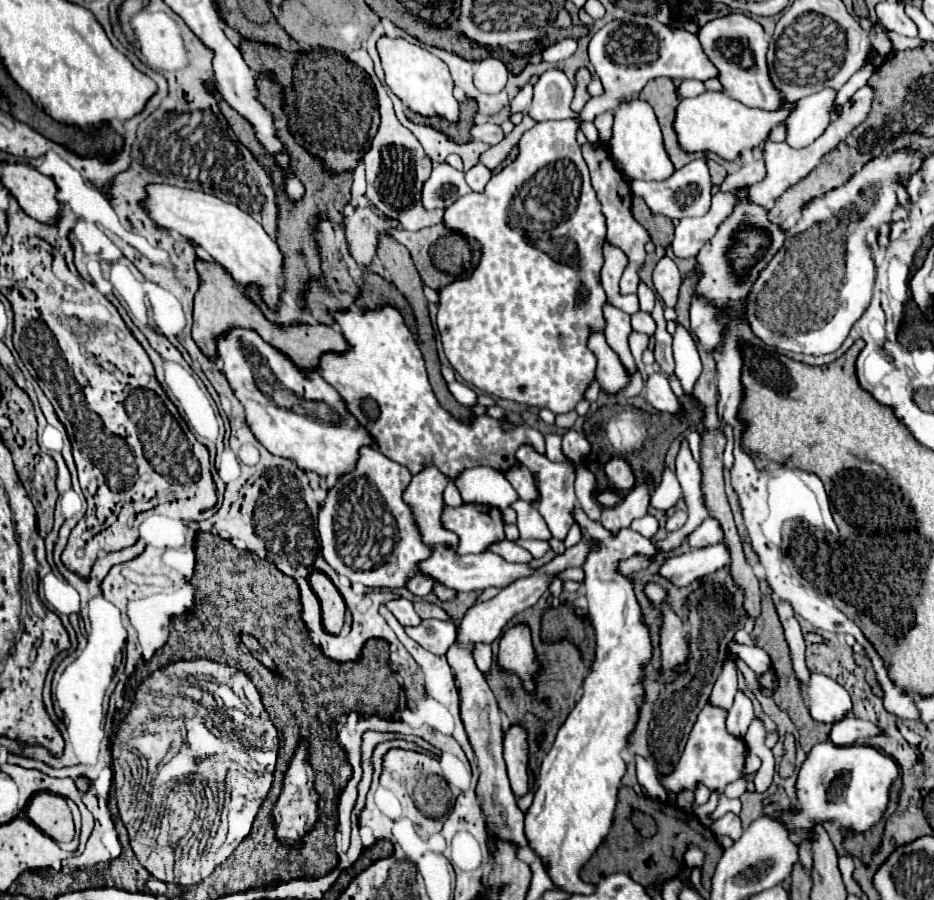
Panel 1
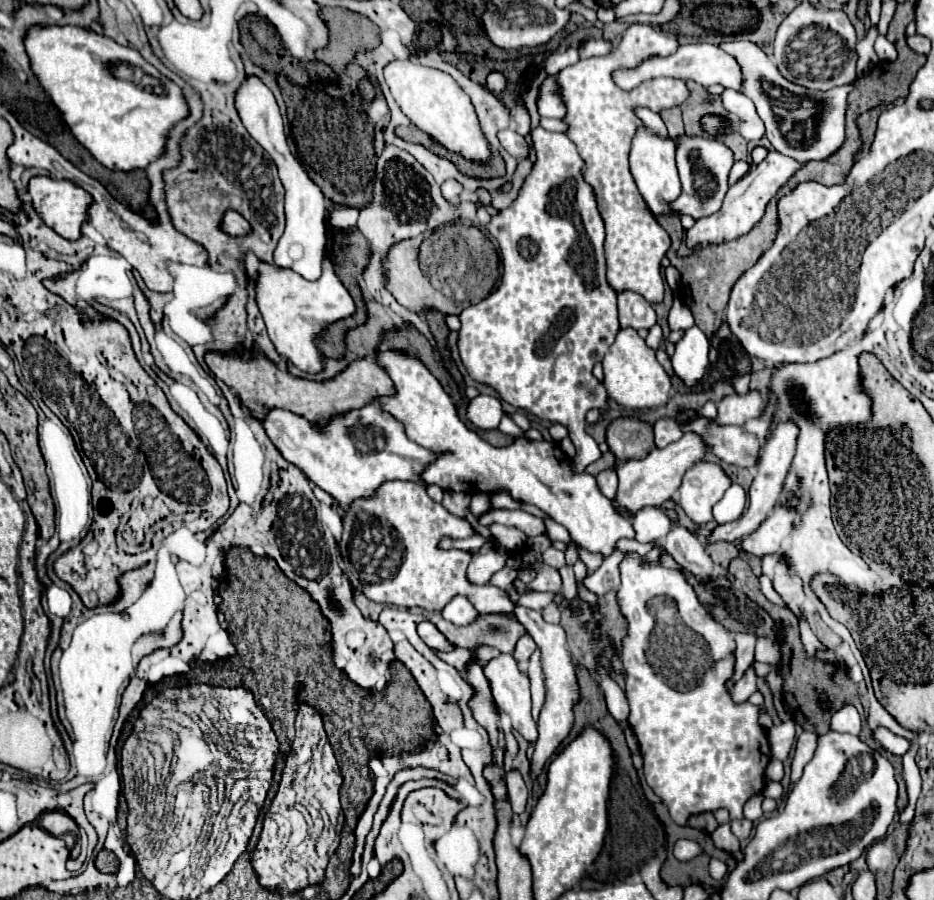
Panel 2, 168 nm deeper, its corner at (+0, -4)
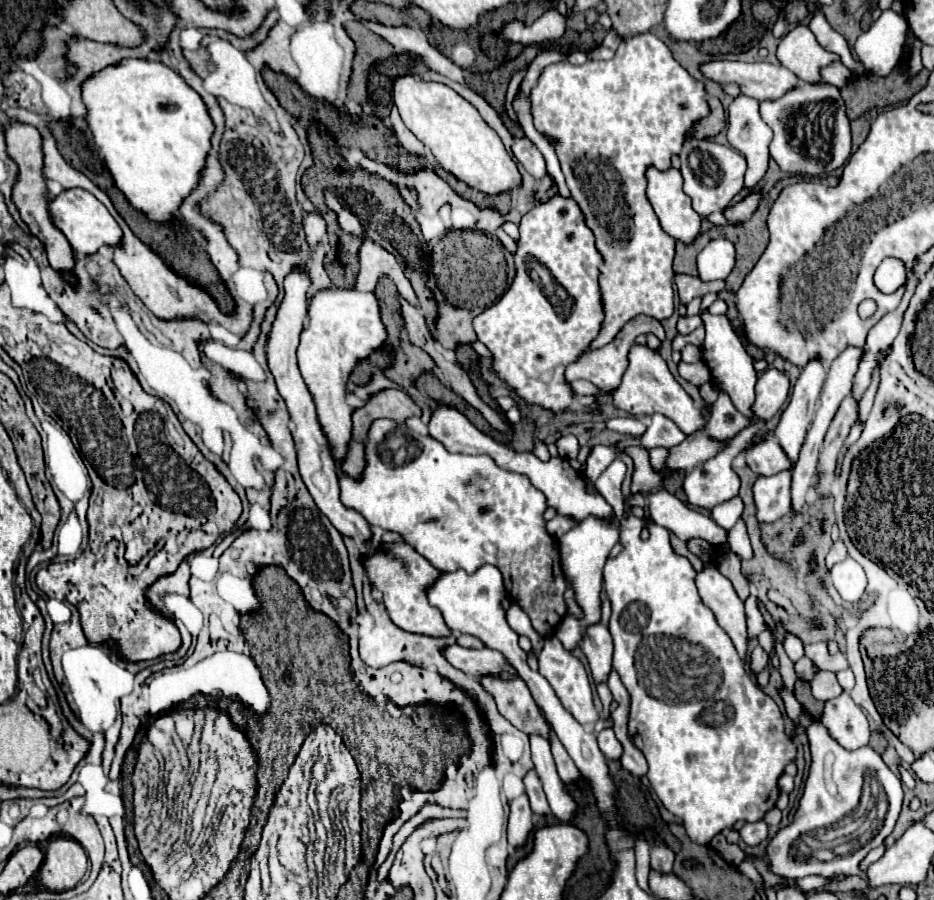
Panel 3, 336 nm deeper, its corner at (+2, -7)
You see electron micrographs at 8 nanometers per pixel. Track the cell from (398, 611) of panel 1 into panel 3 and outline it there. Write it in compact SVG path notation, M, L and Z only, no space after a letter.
M458 644L446 646L444 648L444 658L458 670L466 672L468 676L478 676L478 674L498 674L502 670L512 672L512 668L508 668L508 664L504 662L502 654L496 650L488 650L488 648L480 648L480 650L468 650L462 648Z

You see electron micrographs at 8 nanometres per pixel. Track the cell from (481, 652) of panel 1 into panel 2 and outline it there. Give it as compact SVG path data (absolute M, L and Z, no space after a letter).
M500 655L484 669L490 681L496 705L510 715L514 731L518 731L528 743L536 743L538 727L532 719L530 681L526 673L518 669L514 655Z

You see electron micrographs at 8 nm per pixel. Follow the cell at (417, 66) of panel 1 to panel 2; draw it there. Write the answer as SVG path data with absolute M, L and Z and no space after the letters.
M392 61L384 69L386 83L402 109L402 113L424 133L428 133L436 143L446 147L452 153L462 155L474 163L488 163L490 159L490 143L486 141L478 115L470 97L462 91L462 87L448 75L432 67L416 65L412 61Z

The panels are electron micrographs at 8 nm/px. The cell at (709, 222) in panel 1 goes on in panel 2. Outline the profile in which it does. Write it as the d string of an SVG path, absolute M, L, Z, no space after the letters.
M770 151L766 155L766 159L754 171L748 171L736 185L730 187L720 211L716 211L714 215L698 219L696 225L692 229L688 229L688 239L686 239L688 247L718 243L718 241L730 241L730 239L738 239L740 235L746 235L762 219L766 203L778 193L778 189L798 169L800 169L800 163L796 163L794 159L790 159L778 151Z

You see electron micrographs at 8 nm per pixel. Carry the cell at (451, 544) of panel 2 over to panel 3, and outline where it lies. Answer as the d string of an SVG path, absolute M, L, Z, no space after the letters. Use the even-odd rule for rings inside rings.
M376 420L376 424L372 424L364 444L364 460L366 466L358 480L346 472L338 472L340 500L344 506L360 512L376 530L402 534L402 538L438 570L466 570L472 574L482 564L498 566L510 600L528 612L534 630L544 638L554 634L552 630L566 614L562 598L566 580L560 568L558 542L546 532L546 522L542 520L546 496L536 490L526 476L498 468L488 456L452 454L438 440L412 432L406 424L396 424L394 420ZM480 508L486 508L486 512L482 514Z

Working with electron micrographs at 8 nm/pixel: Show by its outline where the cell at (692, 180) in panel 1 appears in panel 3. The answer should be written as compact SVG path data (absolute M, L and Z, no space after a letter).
M710 138L684 140L684 148L680 150L680 164L680 172L684 176L684 192L692 198L692 208L700 216L706 216L710 212L722 212L744 186L744 156L736 148L716 144Z

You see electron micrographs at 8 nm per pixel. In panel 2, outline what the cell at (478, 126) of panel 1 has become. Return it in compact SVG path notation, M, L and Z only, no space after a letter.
M504 129L502 133L498 133L498 139L502 143L502 147L516 159L526 159L530 153L530 145L526 143L526 139L510 129Z

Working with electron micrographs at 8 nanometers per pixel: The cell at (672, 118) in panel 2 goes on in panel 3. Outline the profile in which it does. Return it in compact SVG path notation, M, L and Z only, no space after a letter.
M708 96L708 108L710 108L710 114L692 126L692 132L690 132L692 136L704 132L706 138L712 138L724 128L724 110L716 96Z

